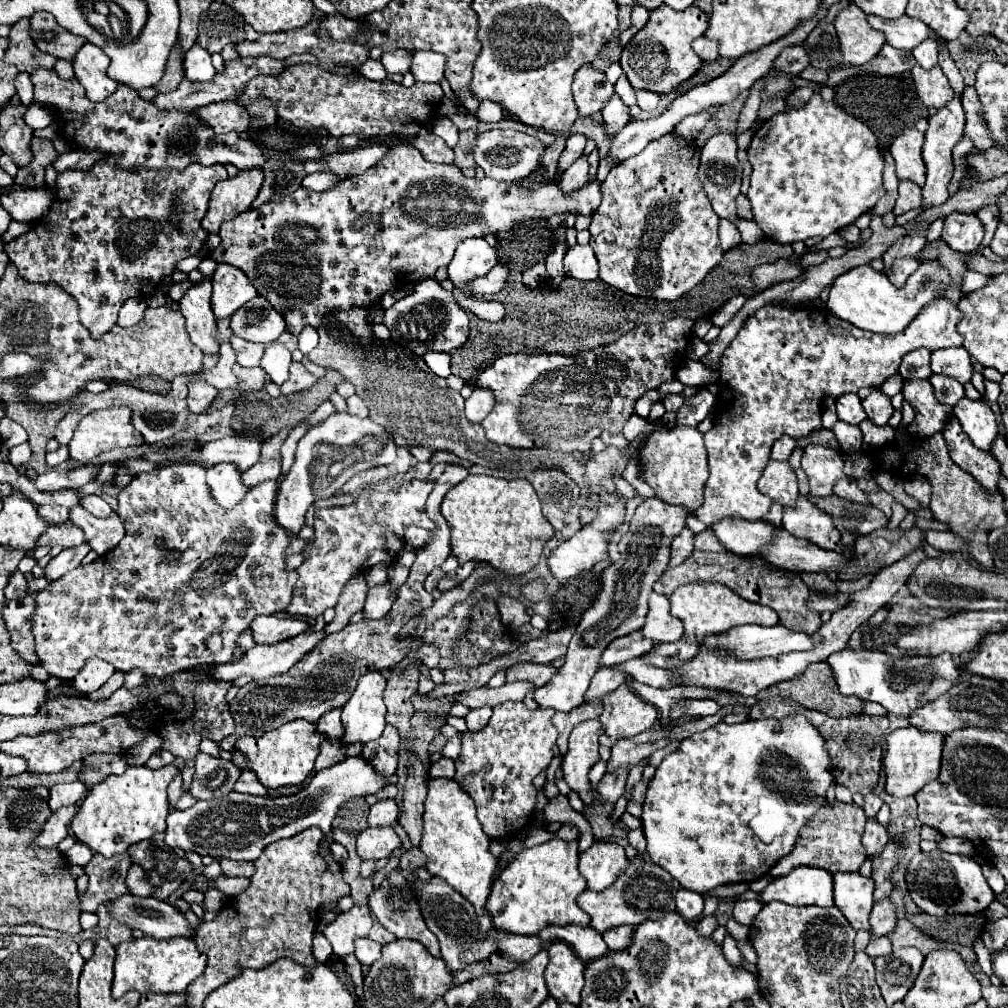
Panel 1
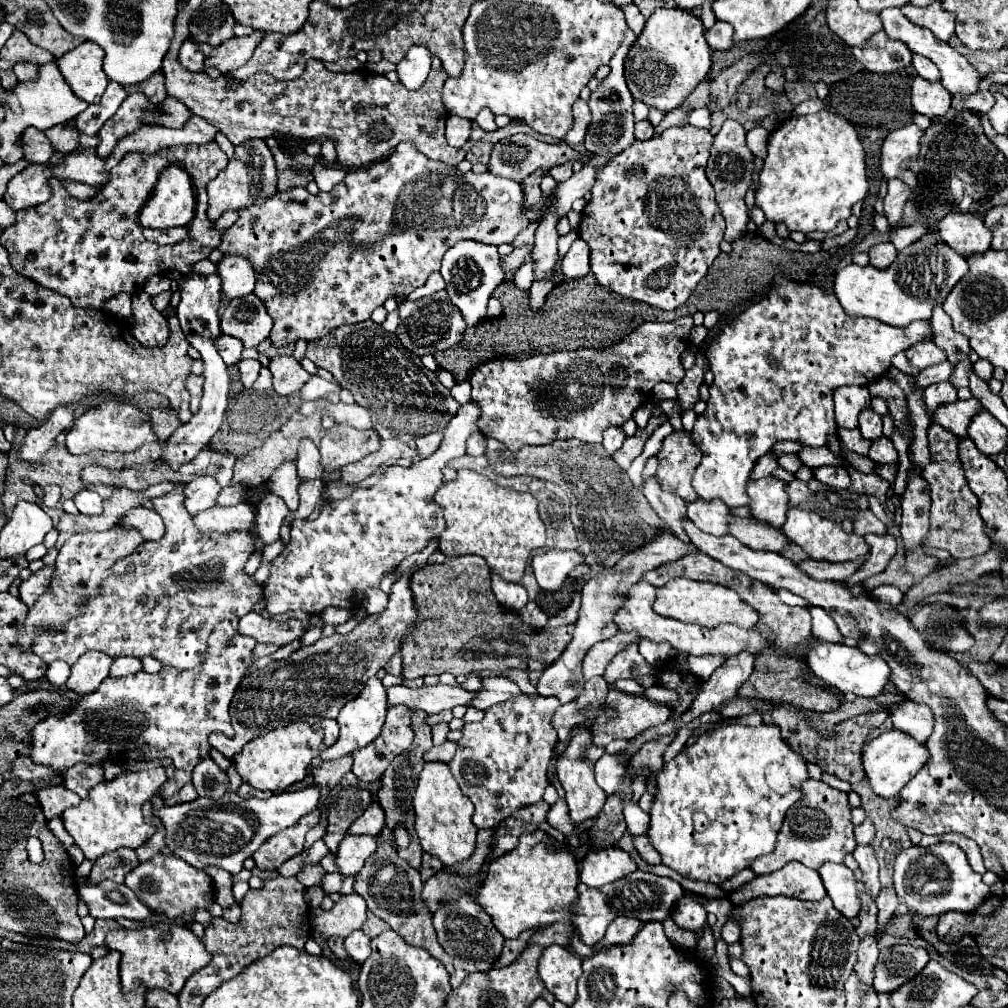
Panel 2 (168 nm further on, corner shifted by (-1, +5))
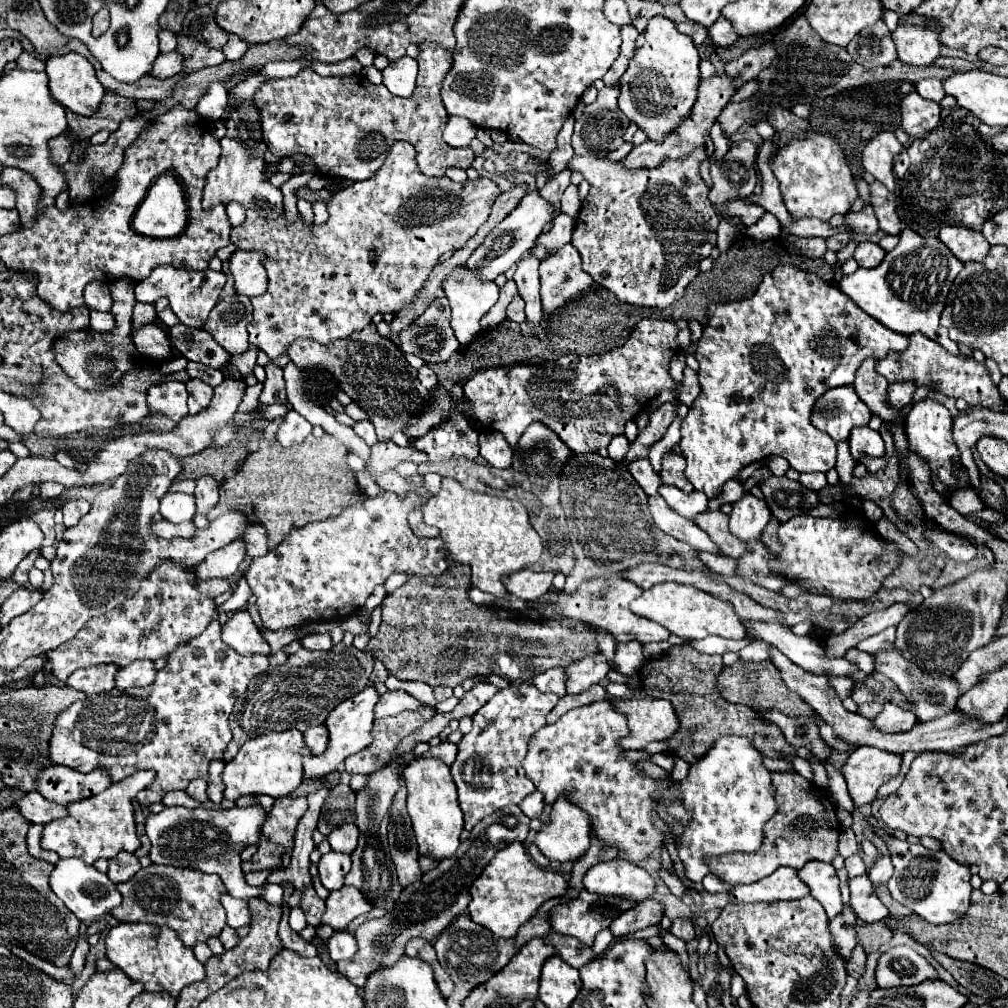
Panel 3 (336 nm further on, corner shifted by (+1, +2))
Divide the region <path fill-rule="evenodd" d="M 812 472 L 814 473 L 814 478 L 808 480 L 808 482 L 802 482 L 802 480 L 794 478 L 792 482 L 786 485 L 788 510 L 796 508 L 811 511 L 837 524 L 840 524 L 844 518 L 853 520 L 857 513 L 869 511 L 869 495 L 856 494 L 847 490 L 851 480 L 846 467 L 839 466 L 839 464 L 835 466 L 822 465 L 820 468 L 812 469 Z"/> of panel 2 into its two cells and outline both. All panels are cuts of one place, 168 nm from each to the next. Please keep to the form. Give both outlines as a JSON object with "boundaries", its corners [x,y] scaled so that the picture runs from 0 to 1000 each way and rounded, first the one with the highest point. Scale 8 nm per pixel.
{"boundaries":[[[[815,461],[813,464],[806,465],[807,472],[811,477],[820,482],[826,482],[831,485],[840,485],[844,480],[843,472],[839,463]]],[[[788,474],[780,481],[780,488],[782,488],[782,506],[790,504],[805,507],[830,520],[837,514],[846,516],[850,509],[862,507],[862,491],[820,482],[810,474],[802,478]]]]}

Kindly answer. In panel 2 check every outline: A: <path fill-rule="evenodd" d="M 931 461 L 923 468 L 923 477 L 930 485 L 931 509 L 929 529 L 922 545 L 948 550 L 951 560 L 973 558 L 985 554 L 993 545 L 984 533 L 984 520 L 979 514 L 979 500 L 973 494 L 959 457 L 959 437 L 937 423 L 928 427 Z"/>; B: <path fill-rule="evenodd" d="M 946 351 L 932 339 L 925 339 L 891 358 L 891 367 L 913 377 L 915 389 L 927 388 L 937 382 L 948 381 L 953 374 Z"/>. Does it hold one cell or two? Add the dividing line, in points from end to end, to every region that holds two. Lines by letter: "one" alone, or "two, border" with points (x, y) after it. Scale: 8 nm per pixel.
A: one
B: two, border (946, 359), (938, 364), (924, 367), (913, 377)

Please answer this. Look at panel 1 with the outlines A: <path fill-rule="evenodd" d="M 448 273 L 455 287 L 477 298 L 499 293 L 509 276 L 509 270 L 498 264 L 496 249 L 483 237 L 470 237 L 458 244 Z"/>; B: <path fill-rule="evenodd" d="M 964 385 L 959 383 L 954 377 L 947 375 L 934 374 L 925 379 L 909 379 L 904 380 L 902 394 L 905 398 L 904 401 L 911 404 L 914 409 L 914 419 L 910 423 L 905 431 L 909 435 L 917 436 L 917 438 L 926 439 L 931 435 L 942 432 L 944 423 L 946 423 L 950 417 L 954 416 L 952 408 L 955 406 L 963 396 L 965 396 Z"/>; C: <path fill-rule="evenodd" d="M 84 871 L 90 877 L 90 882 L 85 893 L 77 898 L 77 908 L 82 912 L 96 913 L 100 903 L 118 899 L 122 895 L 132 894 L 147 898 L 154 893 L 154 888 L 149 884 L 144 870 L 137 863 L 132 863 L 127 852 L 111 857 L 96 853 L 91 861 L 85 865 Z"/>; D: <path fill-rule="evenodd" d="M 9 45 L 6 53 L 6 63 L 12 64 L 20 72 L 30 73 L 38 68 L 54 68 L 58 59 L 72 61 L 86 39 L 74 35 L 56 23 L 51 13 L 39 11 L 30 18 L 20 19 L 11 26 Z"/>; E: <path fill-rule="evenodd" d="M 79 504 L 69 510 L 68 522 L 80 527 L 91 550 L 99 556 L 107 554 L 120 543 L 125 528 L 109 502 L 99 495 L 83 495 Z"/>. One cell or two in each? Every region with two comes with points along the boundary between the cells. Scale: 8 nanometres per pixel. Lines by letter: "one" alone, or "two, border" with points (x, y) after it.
A: two, border (497, 264), (485, 274), (474, 277), (465, 286), (470, 295)
B: two, border (928, 379), (933, 389), (933, 394), (951, 408)
C: two, border (132, 863), (127, 870), (126, 878), (127, 888), (130, 893)
D: two, border (30, 18), (30, 36), (34, 43), (41, 50), (58, 58)
E: two, border (79, 503), (98, 517), (105, 517), (114, 512)

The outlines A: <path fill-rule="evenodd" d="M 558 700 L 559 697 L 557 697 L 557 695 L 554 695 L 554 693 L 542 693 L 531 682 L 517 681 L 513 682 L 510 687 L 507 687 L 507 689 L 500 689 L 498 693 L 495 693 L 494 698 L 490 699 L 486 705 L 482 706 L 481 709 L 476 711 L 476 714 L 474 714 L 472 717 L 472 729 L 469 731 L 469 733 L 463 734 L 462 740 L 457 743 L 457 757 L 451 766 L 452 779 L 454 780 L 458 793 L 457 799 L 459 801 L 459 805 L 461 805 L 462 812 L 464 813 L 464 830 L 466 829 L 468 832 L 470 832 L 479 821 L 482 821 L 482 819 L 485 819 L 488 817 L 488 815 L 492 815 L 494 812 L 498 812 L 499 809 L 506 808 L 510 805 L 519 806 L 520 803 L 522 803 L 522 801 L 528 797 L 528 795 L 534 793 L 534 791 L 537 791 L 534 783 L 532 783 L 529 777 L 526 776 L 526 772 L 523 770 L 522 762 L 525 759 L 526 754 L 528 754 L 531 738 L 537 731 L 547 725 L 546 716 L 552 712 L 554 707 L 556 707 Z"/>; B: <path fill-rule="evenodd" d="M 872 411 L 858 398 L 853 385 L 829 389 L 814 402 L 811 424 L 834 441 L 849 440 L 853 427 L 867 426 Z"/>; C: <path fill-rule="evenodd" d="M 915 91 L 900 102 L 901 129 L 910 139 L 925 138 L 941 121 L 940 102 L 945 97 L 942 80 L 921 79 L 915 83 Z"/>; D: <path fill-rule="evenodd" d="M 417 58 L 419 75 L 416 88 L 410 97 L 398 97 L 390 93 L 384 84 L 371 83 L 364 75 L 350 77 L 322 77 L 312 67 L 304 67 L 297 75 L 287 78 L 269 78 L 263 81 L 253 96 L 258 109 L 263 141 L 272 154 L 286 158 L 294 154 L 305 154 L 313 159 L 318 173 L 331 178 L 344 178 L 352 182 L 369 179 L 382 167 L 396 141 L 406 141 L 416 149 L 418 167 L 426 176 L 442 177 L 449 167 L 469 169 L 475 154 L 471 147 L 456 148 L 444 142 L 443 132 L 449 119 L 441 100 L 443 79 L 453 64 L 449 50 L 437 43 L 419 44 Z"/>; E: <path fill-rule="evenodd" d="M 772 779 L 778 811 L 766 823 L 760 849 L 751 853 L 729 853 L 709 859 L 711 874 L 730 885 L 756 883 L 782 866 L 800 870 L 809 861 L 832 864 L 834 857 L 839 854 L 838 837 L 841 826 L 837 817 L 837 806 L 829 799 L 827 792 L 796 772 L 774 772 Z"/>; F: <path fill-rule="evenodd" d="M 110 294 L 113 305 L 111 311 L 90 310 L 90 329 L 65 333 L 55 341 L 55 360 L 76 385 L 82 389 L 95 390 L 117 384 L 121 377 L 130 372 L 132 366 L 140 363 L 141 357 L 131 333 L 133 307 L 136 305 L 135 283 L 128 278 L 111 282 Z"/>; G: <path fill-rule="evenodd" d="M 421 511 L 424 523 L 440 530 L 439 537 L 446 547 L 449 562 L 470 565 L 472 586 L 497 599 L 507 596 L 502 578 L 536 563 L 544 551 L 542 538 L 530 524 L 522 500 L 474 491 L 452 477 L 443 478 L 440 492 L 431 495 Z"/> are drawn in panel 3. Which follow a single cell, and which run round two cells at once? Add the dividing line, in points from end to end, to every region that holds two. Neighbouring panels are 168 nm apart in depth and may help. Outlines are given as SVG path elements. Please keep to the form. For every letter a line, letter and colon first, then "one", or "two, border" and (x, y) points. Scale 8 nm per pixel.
A: one
B: one
C: two, border (915, 91), (926, 99), (934, 100), (939, 104)
D: one
E: one
F: two, border (111, 311), (115, 319), (115, 326), (110, 331), (101, 332), (91, 328)
G: one

